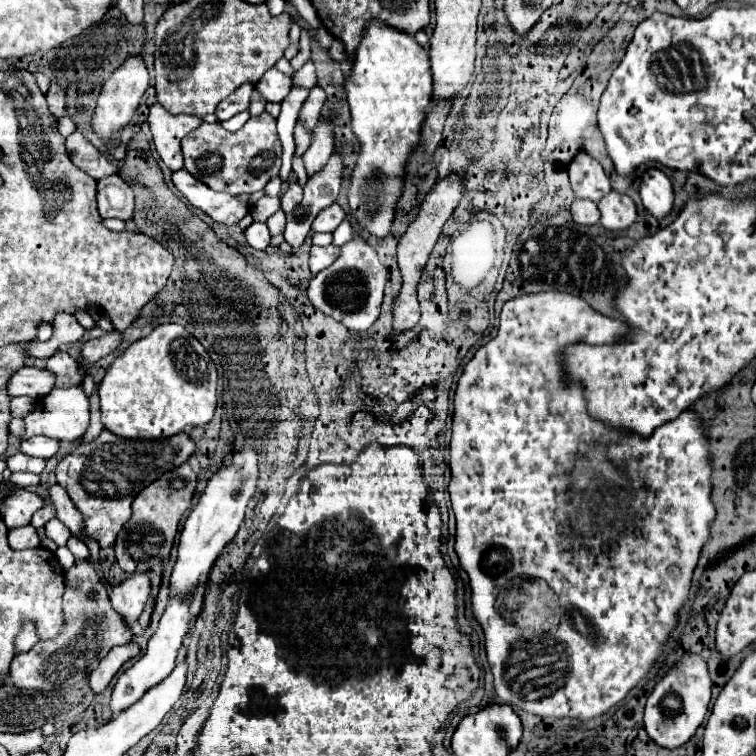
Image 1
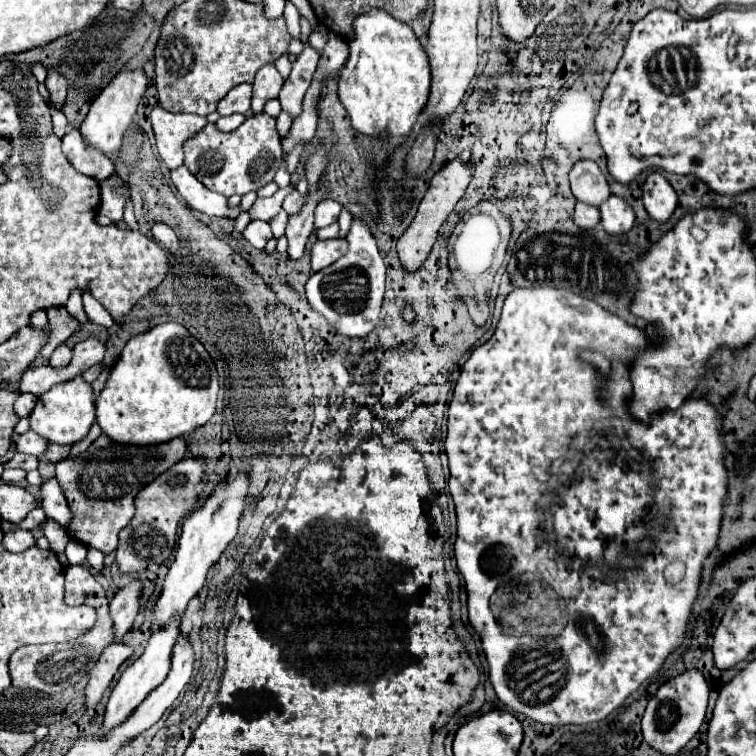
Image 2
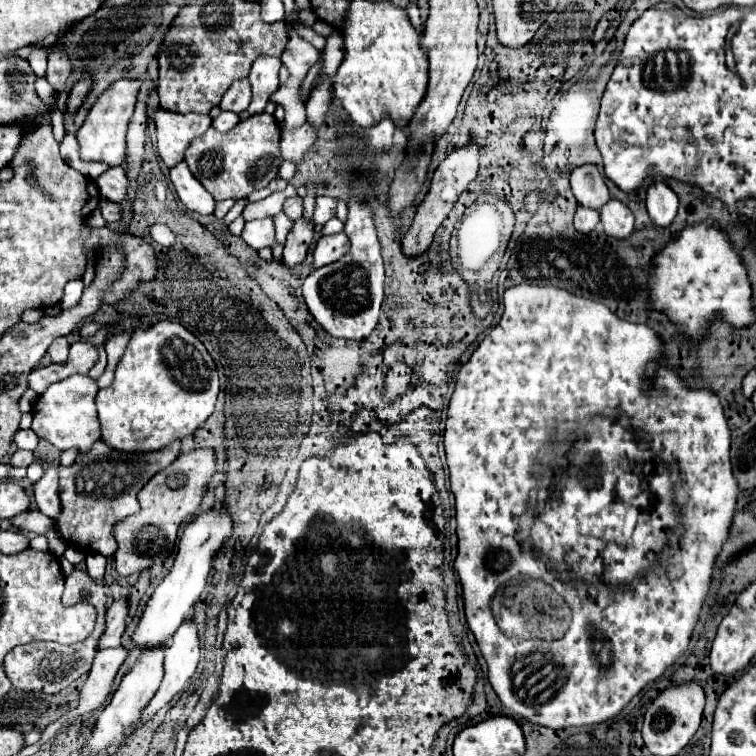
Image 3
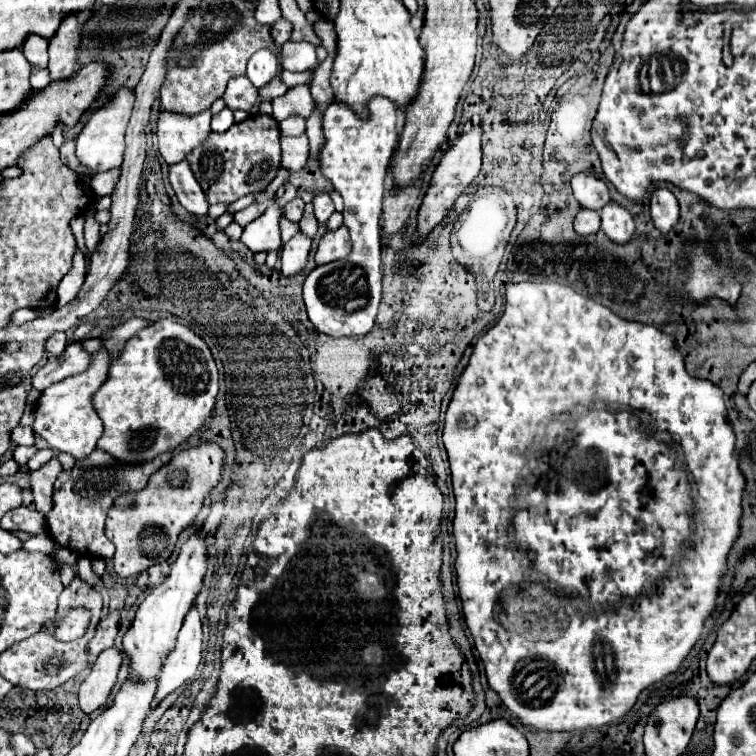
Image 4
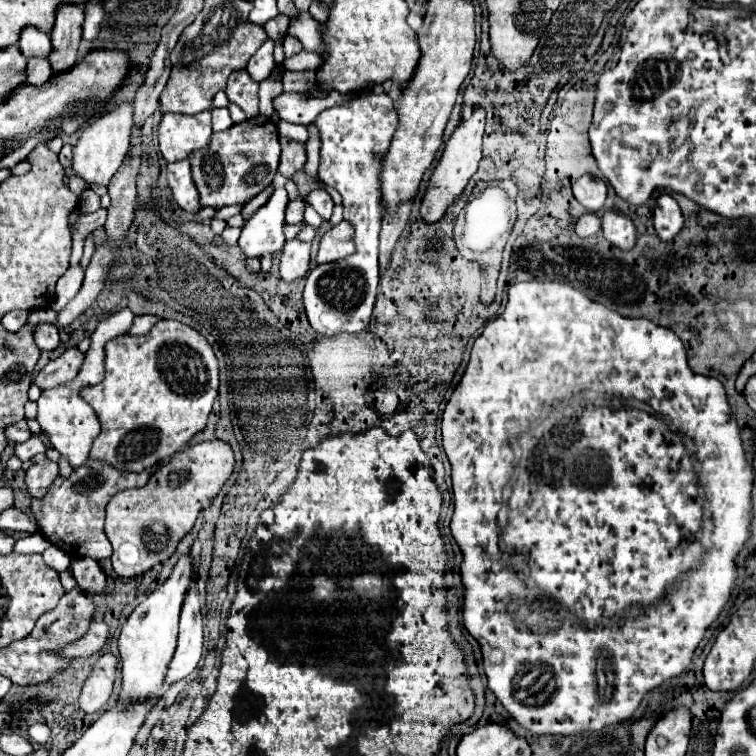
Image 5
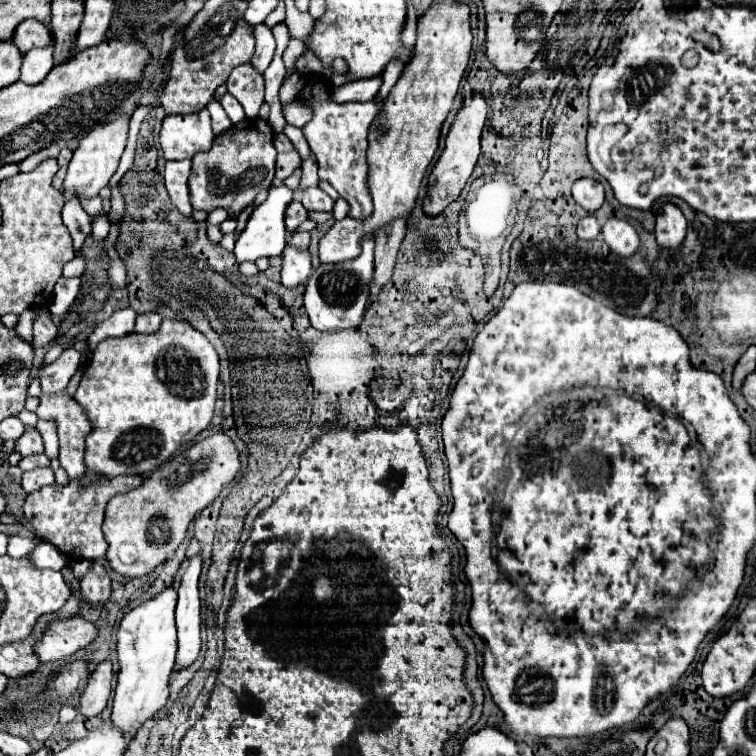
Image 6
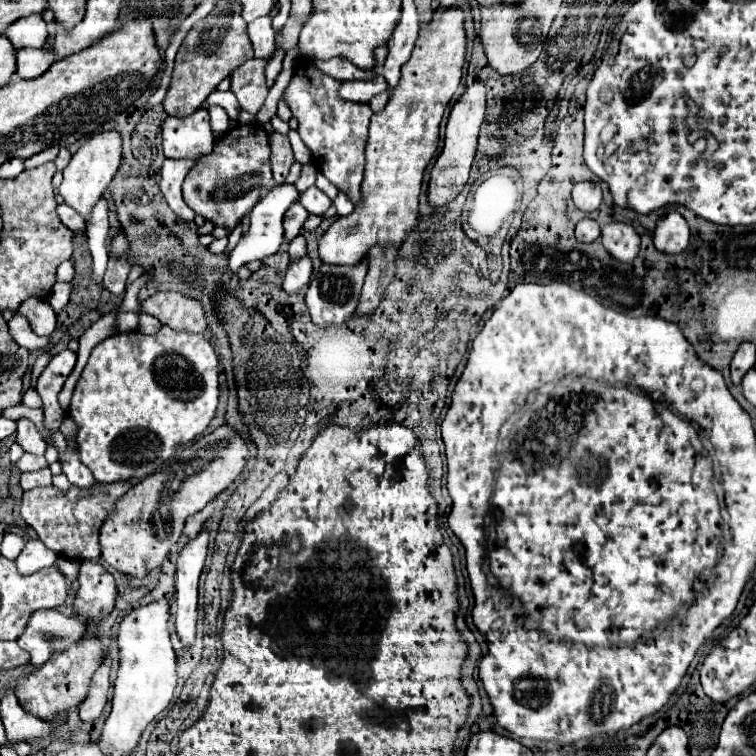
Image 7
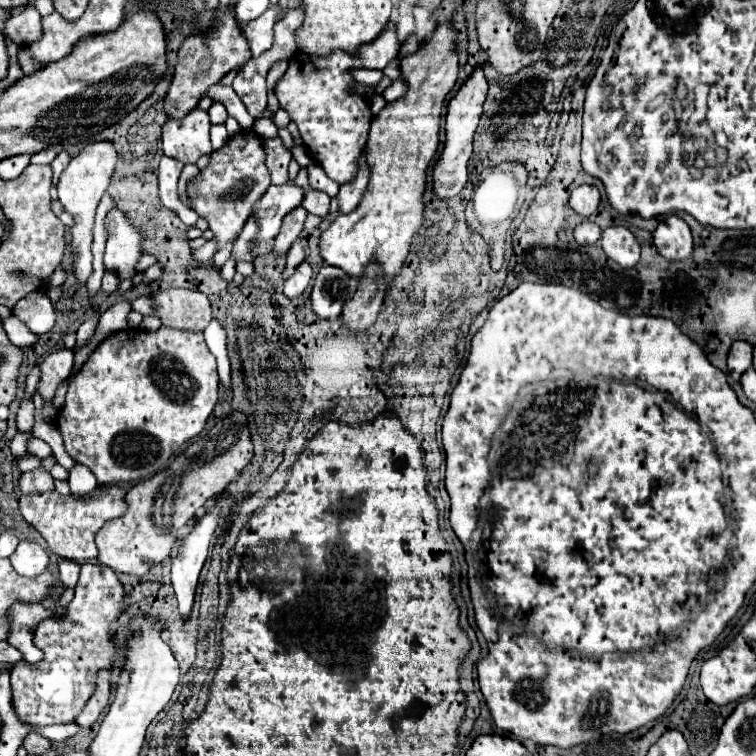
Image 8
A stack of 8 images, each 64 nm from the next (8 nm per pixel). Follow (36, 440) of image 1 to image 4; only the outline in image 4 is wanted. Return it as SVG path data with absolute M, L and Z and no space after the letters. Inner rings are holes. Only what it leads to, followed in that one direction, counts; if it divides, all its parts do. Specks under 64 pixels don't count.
M16 426L12 430L12 436L10 438L12 438L14 444L24 444L24 446L34 444L34 432L32 432L30 426Z

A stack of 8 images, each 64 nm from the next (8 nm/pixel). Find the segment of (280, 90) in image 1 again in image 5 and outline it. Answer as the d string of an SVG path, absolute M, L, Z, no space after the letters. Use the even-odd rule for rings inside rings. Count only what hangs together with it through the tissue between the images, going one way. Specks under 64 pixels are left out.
M268 38L258 50L256 50L256 54L250 58L250 62L248 62L248 72L250 72L250 76L254 78L254 80L266 80L268 76L270 76L270 72L272 72L272 68L274 68L274 56L272 56L272 52L274 52L274 42L272 42L272 38Z

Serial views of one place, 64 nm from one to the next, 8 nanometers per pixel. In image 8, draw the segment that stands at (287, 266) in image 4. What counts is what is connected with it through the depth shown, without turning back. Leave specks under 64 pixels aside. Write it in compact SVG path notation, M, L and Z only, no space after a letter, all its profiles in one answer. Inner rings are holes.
M302 262L296 272L284 282L284 296L286 298L298 298L304 294L304 290L308 288L312 280L312 270L310 270L310 264L308 262Z

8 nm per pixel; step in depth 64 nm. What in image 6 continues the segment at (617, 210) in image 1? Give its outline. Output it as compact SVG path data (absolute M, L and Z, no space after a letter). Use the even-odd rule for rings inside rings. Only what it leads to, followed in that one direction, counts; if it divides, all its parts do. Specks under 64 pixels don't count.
M618 218L606 220L606 224L602 226L602 240L608 244L612 252L624 258L630 258L640 246L638 232L626 220Z

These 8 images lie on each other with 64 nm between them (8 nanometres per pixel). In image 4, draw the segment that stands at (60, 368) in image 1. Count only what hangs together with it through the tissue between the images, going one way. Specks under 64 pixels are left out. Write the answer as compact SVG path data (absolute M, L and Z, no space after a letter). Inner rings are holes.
M58 332L56 336L50 336L48 340L46 340L46 350L50 352L50 354L56 354L56 356L60 356L62 352L64 352L64 348L66 348L66 342L68 342L68 338L66 338L66 334L64 332Z

